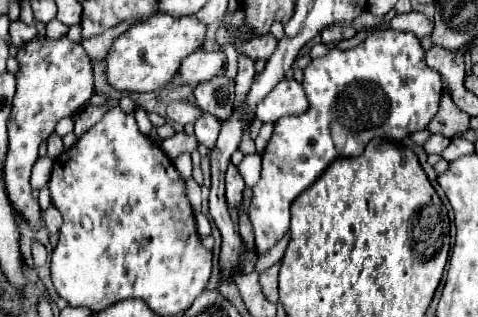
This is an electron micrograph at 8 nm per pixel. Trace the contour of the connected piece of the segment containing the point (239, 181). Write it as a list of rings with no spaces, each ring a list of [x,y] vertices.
[[[231,164],[227,168],[227,174],[225,174],[225,198],[227,198],[227,206],[229,208],[239,208],[241,206],[243,188],[245,188],[243,178],[237,172],[237,168]]]

